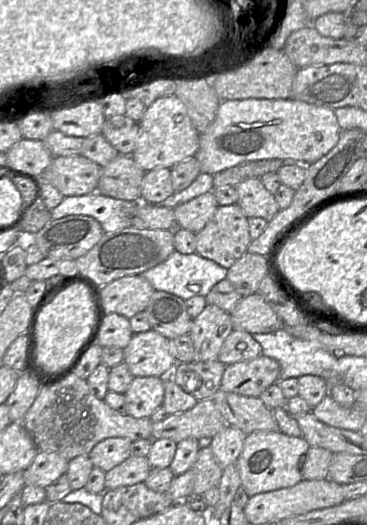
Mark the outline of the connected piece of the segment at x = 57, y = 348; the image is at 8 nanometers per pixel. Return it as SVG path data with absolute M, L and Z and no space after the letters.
M74 283L64 289L38 316L35 368L48 380L53 380L65 372L72 365L79 350L89 342L94 324L95 313L88 288L84 284Z

